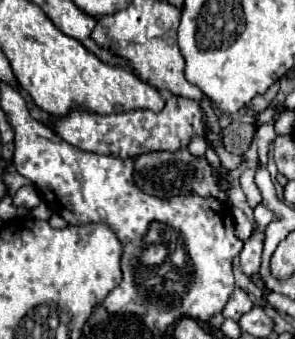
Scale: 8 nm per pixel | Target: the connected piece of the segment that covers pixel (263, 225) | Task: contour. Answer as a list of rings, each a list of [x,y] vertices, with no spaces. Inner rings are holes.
[[[257,204],[257,206],[255,206],[255,214],[253,214],[253,216],[255,216],[255,230],[253,230],[255,240],[263,240],[267,226],[269,226],[271,222],[279,220],[279,216],[277,216],[273,210],[265,208],[263,204]]]

